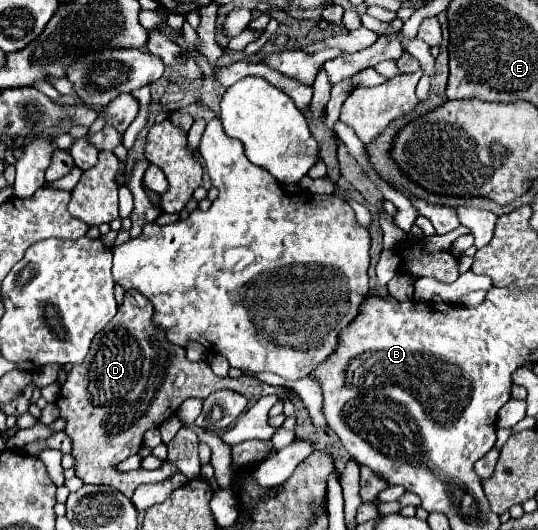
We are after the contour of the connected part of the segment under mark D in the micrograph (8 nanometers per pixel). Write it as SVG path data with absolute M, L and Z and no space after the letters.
M127 292L123 306L119 306L115 318L103 328L105 332L99 332L97 338L91 344L91 350L87 354L89 360L81 362L79 366L73 366L67 382L61 386L61 394L57 400L57 406L61 408L61 418L67 420L65 434L73 442L73 458L75 458L75 474L85 482L85 484L107 484L113 486L117 492L125 494L131 498L135 488L139 484L161 482L178 472L178 468L165 461L161 468L156 470L138 469L131 472L119 473L113 466L133 454L139 452L143 434L153 428L163 424L169 416L175 414L175 410L187 400L187 398L207 398L215 390L233 390L245 396L247 400L259 400L261 396L275 394L279 400L291 400L291 392L283 388L269 386L265 382L259 382L257 378L249 376L239 376L239 378L219 378L211 372L209 364L205 362L189 362L185 358L185 350L181 346L171 346L167 338L163 338L163 330L155 330L151 326L151 302L143 298L139 292Z

